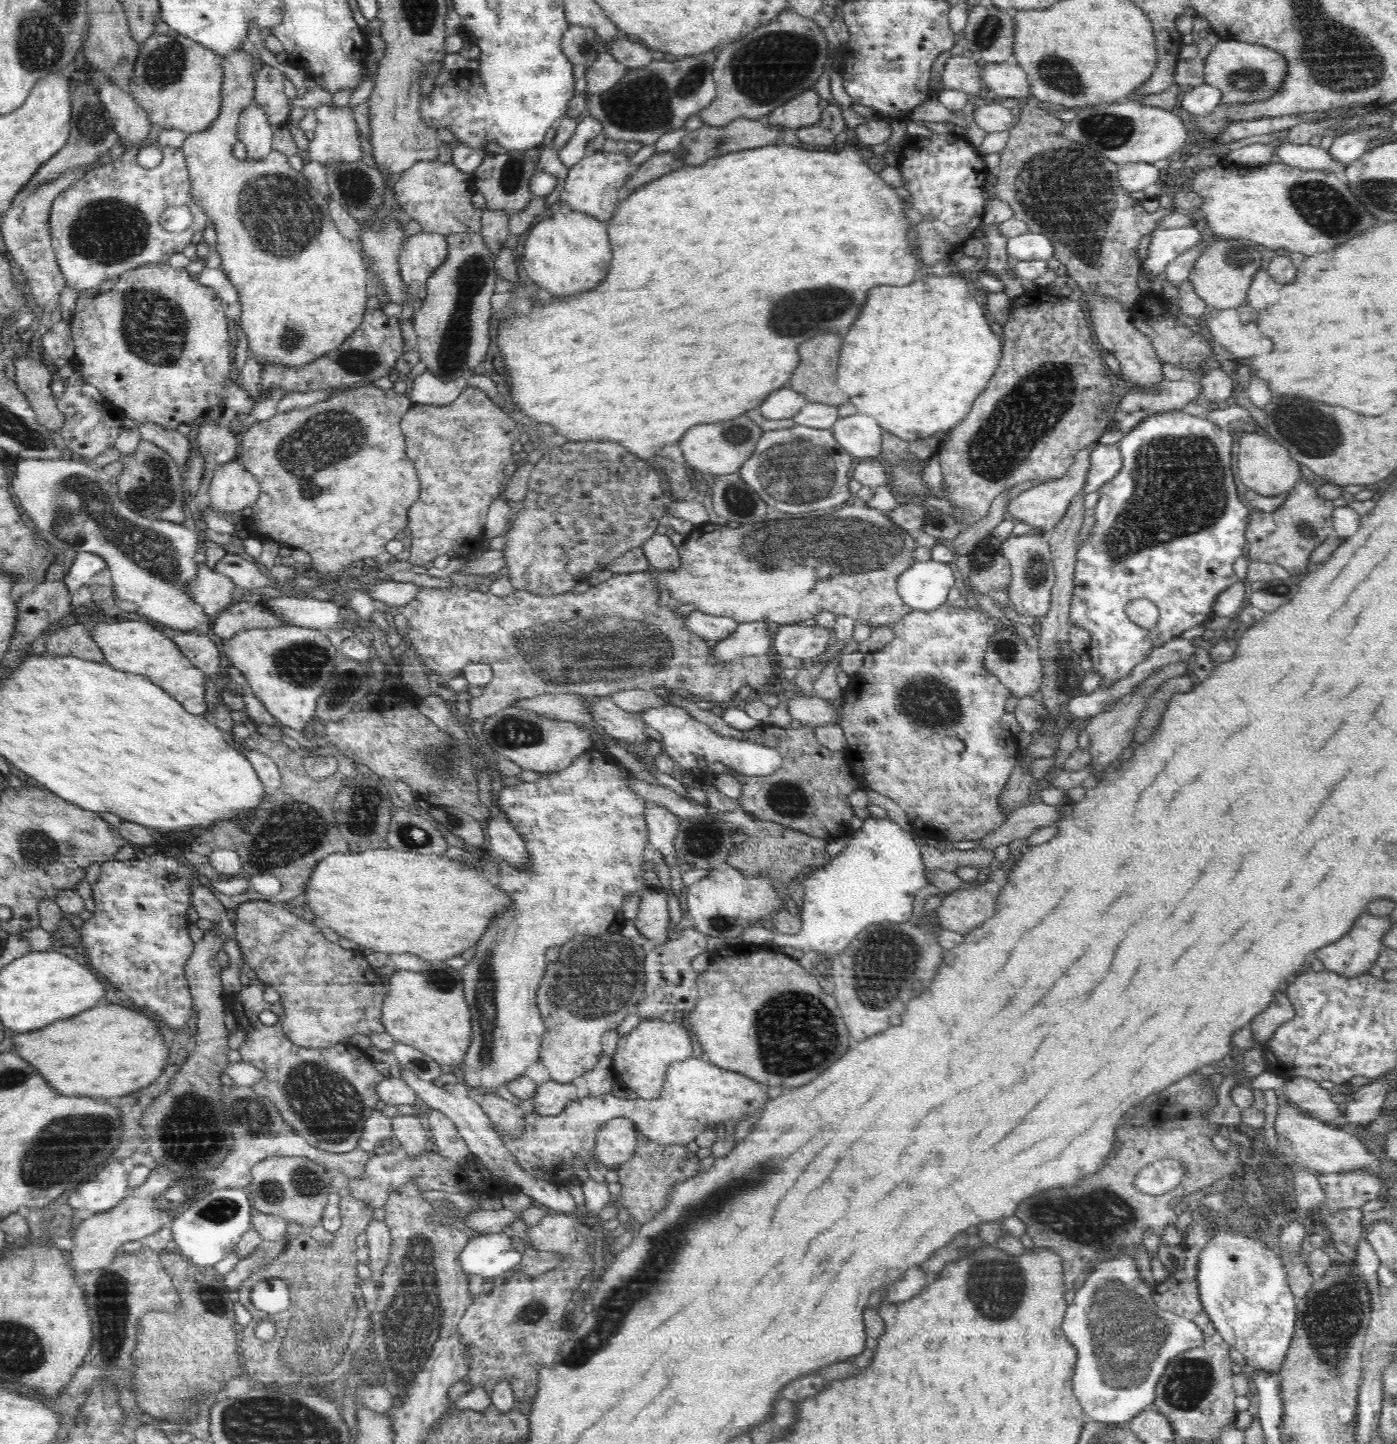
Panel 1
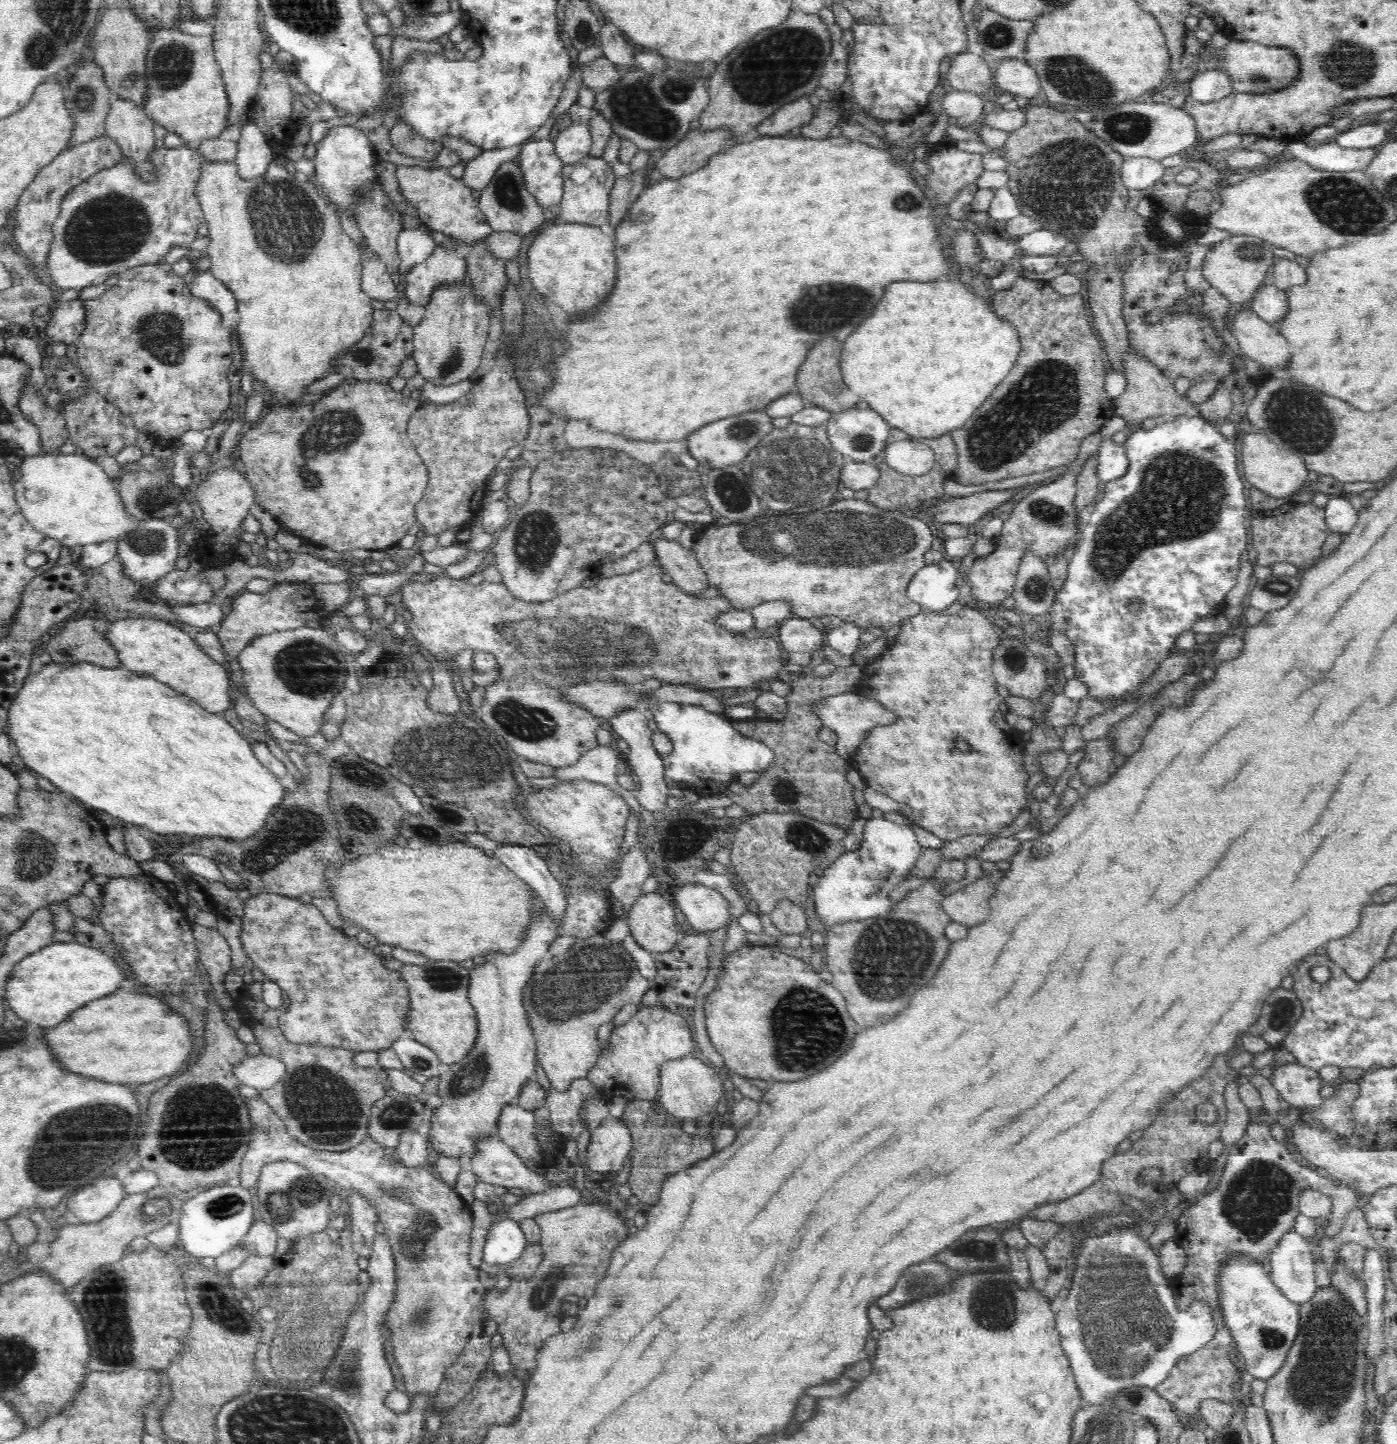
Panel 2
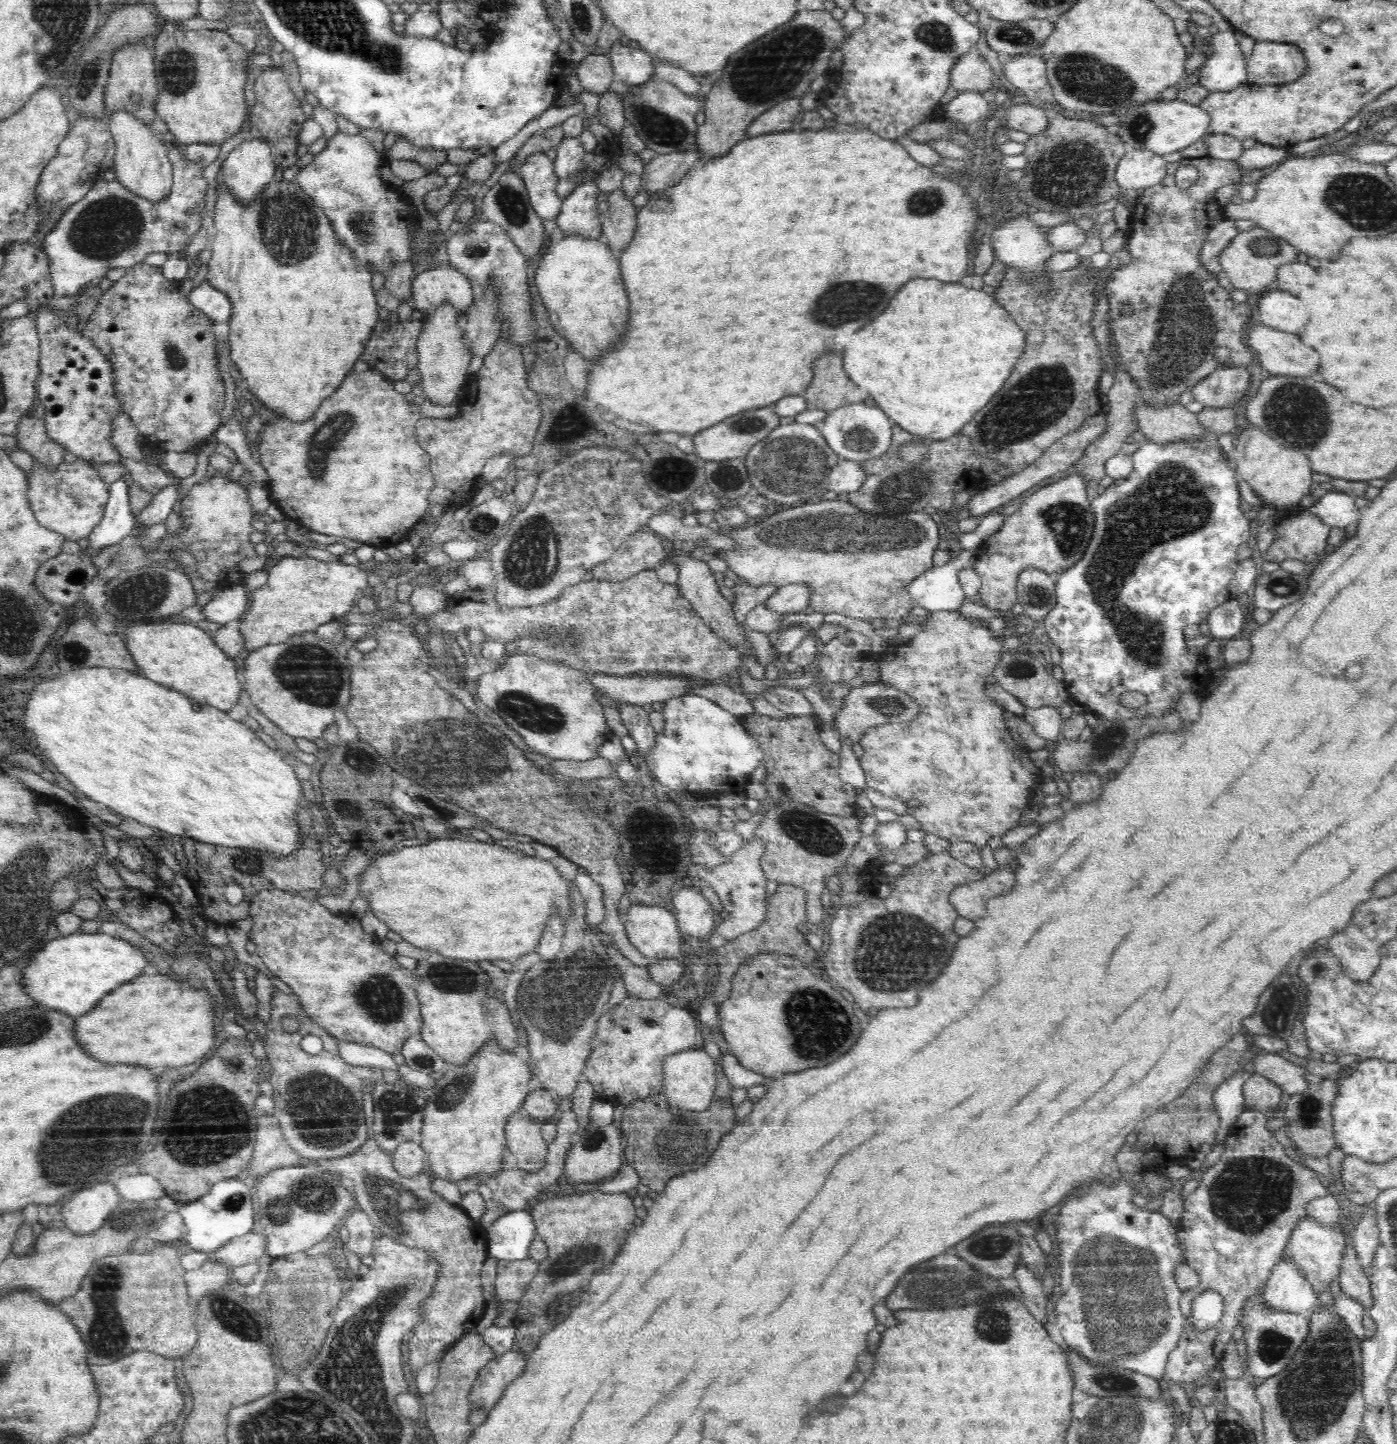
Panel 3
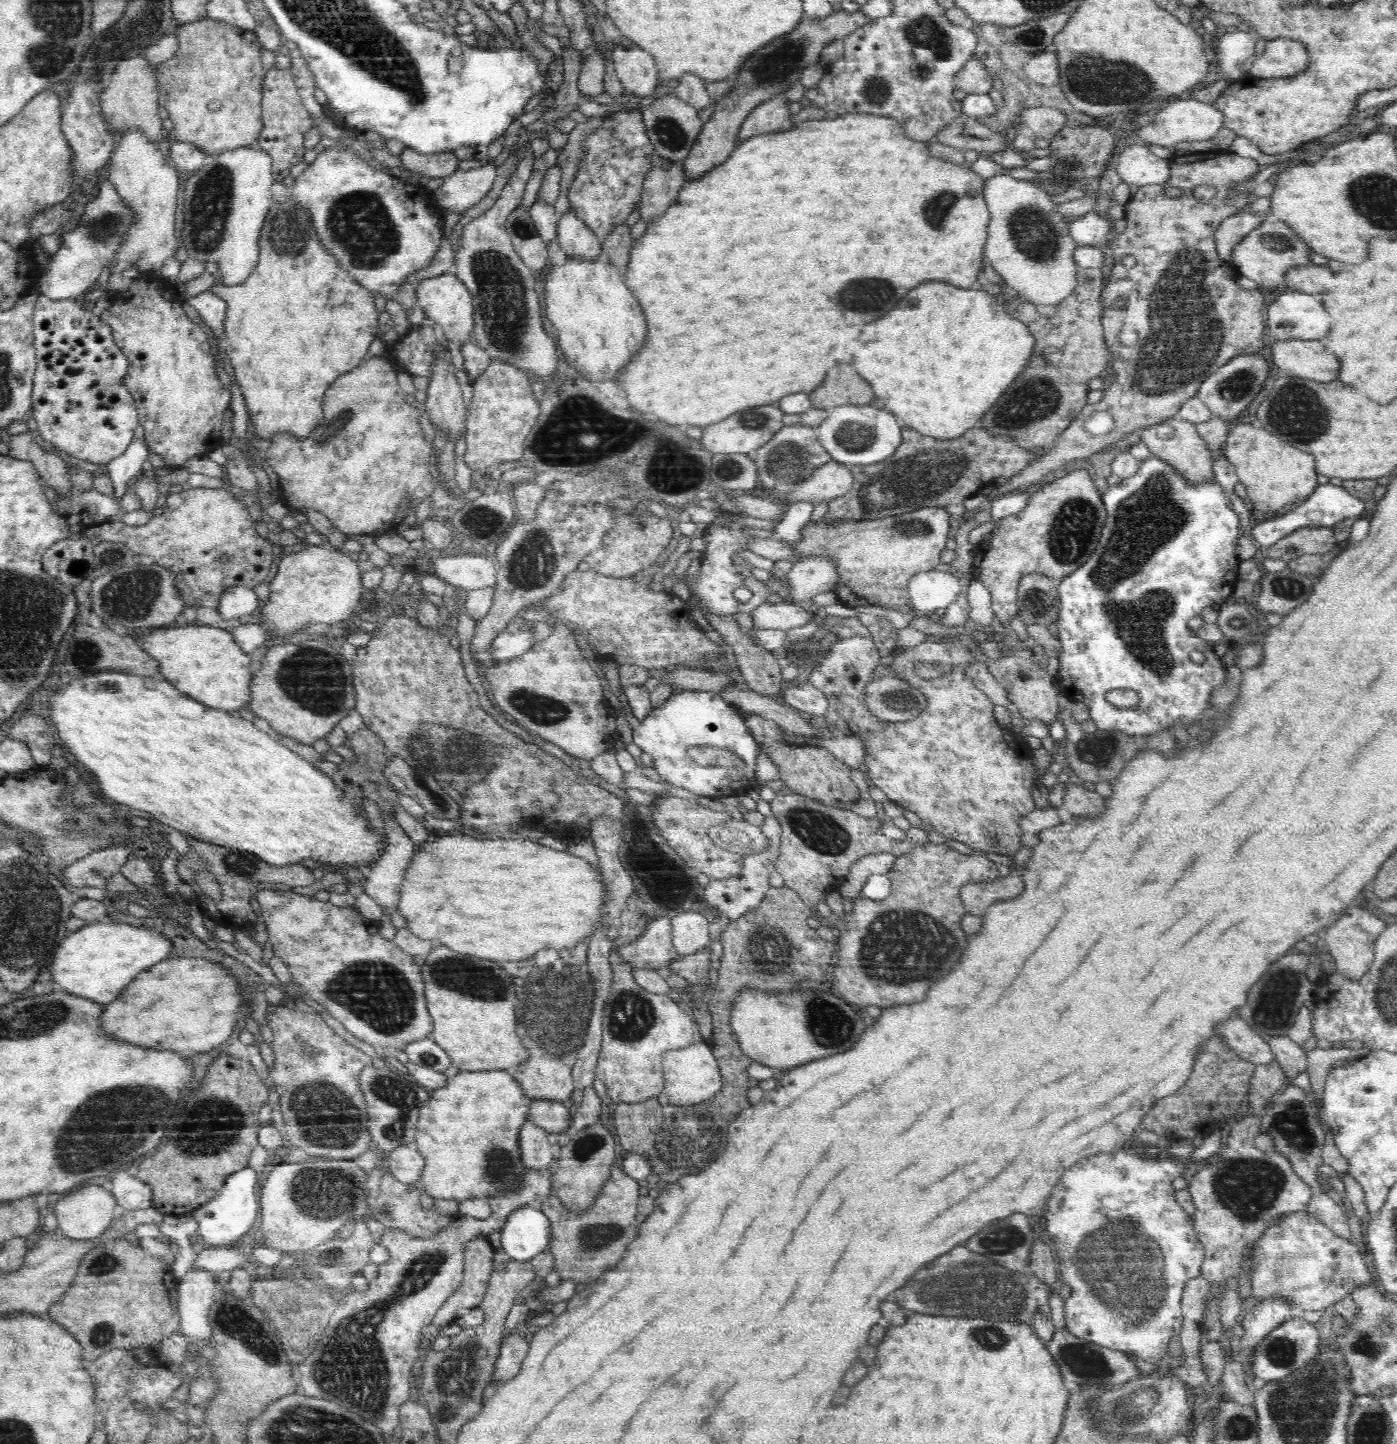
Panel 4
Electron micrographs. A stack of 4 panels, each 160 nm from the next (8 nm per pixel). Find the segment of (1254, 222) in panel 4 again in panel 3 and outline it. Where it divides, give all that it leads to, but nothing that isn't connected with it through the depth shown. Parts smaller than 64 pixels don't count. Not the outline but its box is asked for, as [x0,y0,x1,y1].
[1200,219,1238,293]

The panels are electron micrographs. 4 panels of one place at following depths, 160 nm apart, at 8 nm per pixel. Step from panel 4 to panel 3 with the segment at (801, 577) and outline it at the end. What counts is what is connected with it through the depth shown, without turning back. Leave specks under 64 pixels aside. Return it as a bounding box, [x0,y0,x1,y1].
[763,584,811,614]

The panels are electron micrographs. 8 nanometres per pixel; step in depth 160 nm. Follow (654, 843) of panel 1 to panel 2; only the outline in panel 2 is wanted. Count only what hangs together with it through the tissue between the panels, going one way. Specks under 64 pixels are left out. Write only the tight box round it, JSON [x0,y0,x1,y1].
[606,709,670,815]

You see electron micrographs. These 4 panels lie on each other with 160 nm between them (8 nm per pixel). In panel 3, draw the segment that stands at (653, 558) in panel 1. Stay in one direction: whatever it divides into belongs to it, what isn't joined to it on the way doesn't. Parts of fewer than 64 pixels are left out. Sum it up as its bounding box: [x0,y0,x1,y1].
[667,545,765,680]

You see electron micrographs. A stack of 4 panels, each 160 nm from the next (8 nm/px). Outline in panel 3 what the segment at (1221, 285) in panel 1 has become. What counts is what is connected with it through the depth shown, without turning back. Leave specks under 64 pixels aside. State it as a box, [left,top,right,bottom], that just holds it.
[1218,226,1299,296]

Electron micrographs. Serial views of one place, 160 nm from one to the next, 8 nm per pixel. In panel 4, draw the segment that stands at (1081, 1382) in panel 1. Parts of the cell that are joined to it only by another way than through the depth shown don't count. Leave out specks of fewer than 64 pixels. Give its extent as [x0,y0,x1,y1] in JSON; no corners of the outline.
[1044,1149,1206,1366]

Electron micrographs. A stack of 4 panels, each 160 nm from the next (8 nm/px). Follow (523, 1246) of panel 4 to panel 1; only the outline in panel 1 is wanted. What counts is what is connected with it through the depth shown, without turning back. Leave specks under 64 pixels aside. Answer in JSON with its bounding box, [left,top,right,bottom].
[459,1231,522,1281]

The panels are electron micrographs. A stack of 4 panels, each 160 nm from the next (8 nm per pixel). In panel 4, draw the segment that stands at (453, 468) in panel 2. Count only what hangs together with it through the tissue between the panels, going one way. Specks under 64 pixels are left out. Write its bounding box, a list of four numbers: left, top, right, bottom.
[456,359,540,470]

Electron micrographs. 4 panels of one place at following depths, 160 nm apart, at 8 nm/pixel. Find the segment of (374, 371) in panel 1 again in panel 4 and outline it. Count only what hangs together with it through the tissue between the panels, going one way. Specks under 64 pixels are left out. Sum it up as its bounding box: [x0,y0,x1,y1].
[386,323,450,377]

